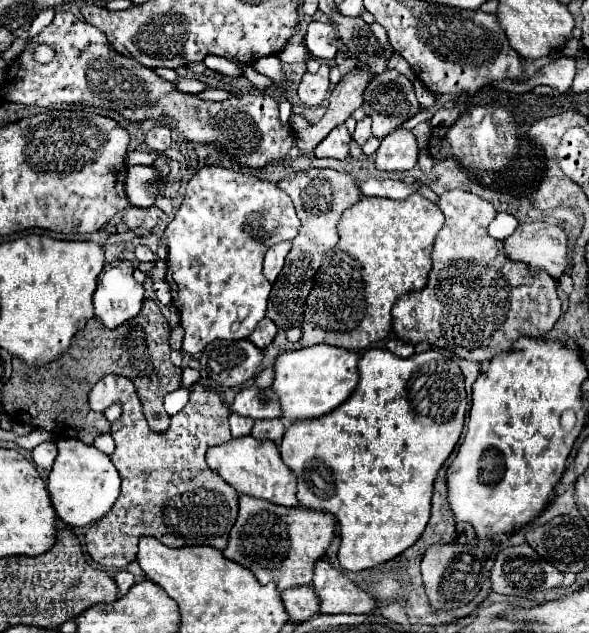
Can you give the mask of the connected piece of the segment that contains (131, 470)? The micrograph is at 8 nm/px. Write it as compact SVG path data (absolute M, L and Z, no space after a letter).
M106 375L92 387L90 407L94 411L104 411L112 403L120 403L124 409L120 419L116 419L112 423L112 431L110 431L116 441L116 449L110 455L110 459L112 459L114 467L118 469L122 485L120 485L120 495L114 501L114 507L86 531L88 555L100 565L124 569L128 563L132 563L136 559L138 539L142 535L156 537L158 541L162 541L168 547L210 545L216 549L226 549L230 529L238 517L238 497L240 495L220 475L210 471L210 467L204 461L208 447L222 445L232 439L230 427L228 427L230 409L224 403L224 399L220 397L220 393L206 389L200 383L194 383L192 391L190 391L188 405L170 419L170 427L162 433L150 431L146 419L144 419L144 413L142 413L140 399L138 399L136 389L130 379L126 379L122 375Z

